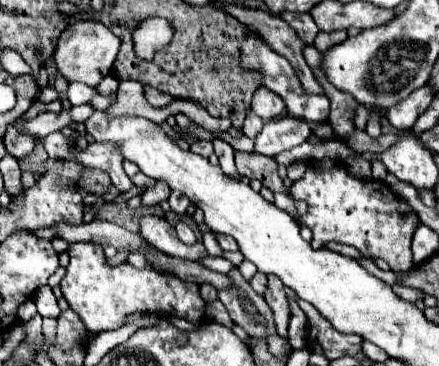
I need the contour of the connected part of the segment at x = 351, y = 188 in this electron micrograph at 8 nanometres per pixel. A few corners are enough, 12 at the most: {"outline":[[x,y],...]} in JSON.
{"outline":[[339,161],[291,193],[311,247],[337,241],[393,271],[415,265],[419,217],[381,181]]}

